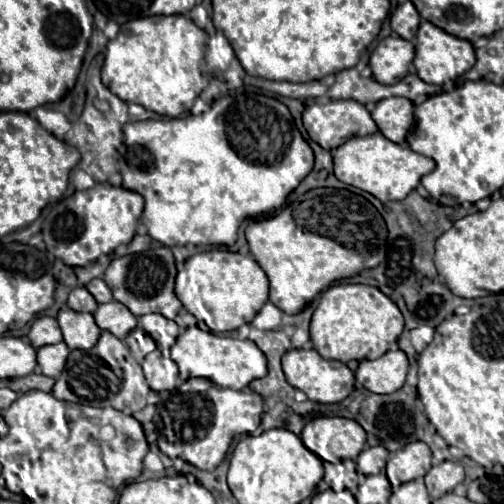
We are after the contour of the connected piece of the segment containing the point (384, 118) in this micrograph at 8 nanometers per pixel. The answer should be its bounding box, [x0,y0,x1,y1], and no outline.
[372,97,414,143]

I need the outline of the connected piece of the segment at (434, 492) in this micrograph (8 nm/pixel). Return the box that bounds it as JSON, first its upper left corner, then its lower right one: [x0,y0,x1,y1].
[424,461,464,497]

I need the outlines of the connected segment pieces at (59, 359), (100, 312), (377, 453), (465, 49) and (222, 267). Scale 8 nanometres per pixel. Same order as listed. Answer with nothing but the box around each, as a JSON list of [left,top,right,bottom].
[[38,341,70,377],[94,301,138,339],[356,447,388,475],[414,21,476,85],[176,249,268,333]]

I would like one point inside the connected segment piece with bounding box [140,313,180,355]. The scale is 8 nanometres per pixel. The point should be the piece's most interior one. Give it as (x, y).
(163, 331)

